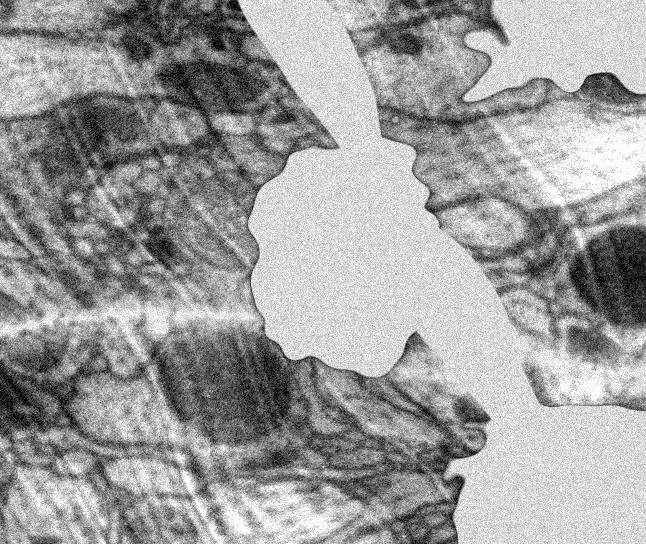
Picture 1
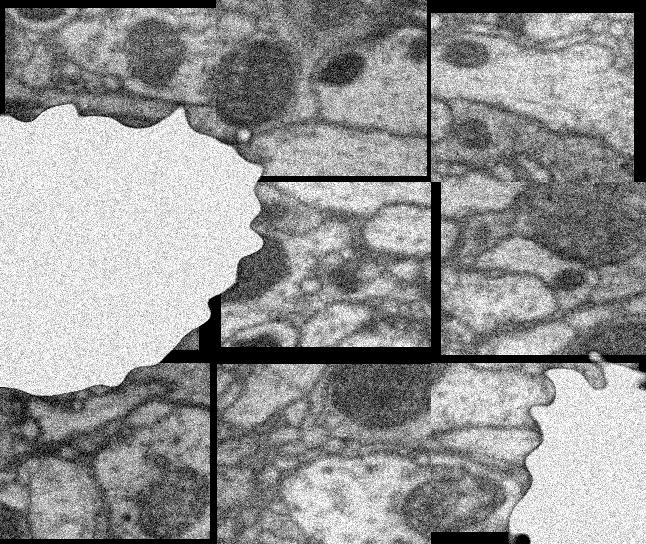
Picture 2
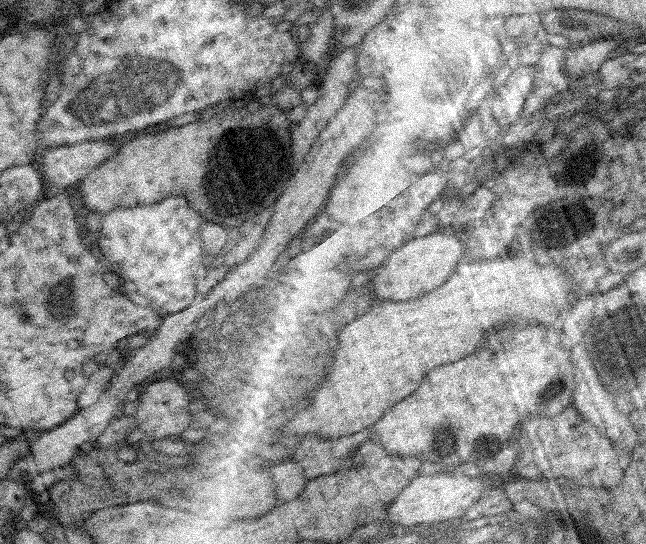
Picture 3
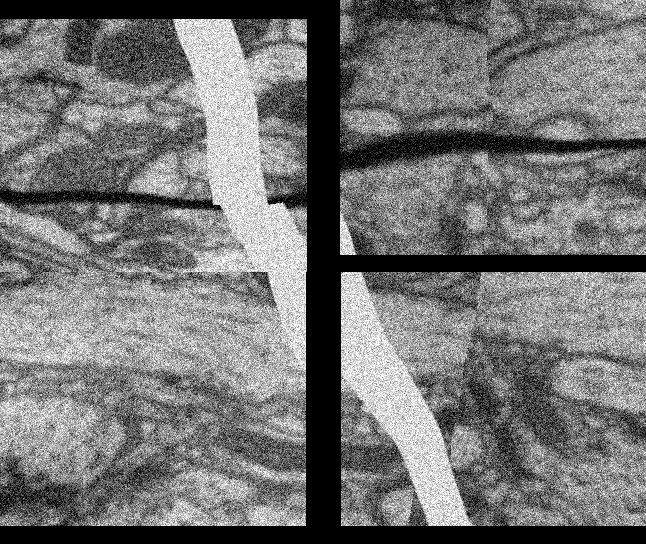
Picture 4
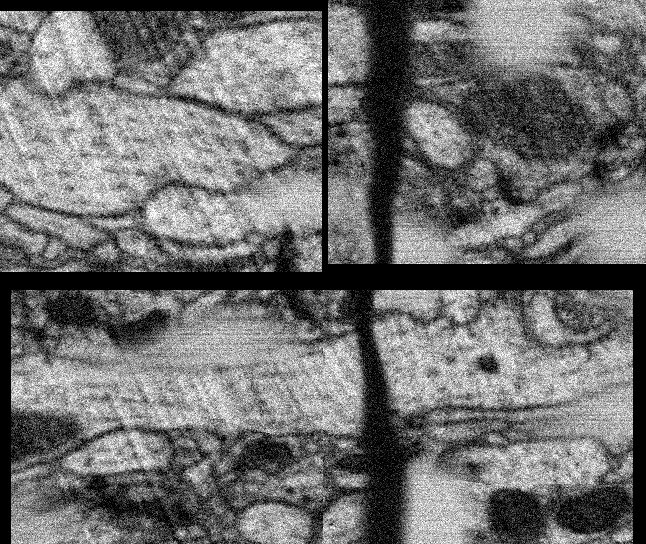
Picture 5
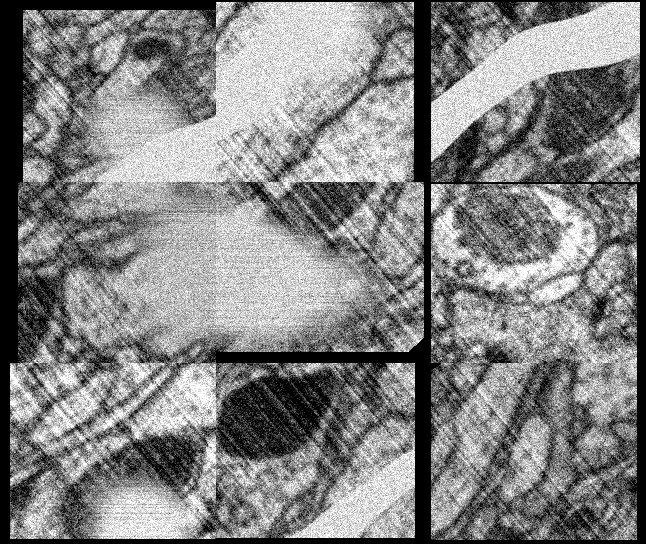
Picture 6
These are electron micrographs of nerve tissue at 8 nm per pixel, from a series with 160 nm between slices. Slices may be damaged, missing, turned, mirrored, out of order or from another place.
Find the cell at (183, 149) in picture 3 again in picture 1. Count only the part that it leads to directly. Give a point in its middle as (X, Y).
(238, 400)

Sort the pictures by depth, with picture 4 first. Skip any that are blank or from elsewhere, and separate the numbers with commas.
4, 5, 6, 1, 2, 3

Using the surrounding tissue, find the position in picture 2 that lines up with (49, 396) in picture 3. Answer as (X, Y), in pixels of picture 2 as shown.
(170, 435)

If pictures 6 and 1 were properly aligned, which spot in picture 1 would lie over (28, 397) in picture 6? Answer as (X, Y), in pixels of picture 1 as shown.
(205, 530)

